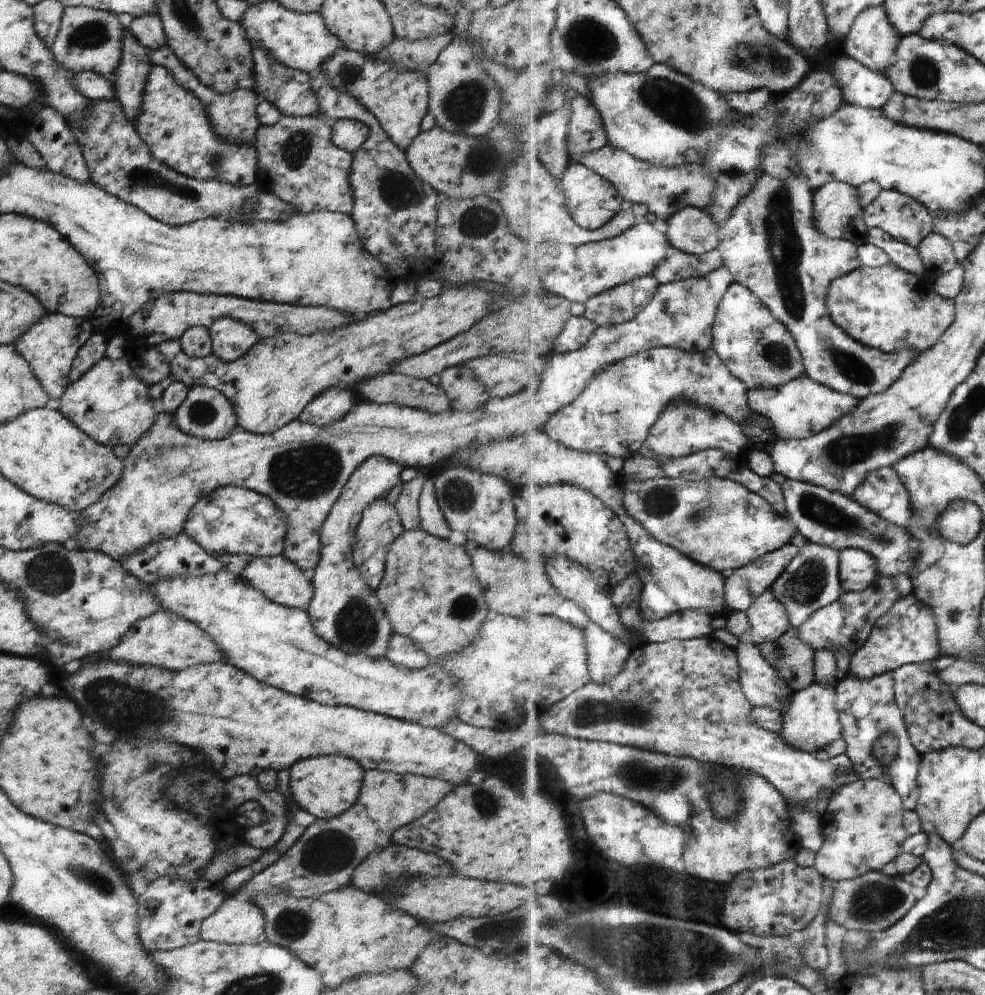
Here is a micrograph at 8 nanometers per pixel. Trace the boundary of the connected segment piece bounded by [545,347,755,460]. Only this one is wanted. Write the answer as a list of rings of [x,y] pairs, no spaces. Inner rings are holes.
[[[674,347],[644,350],[602,372],[576,402],[552,416],[545,431],[572,449],[627,460],[647,444],[651,427],[678,400],[724,412],[742,426],[754,424],[750,392],[748,384],[730,372],[713,347],[695,353]]]

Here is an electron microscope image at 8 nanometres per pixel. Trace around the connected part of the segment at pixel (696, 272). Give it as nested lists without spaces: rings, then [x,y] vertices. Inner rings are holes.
[[[674,250],[666,260],[656,268],[656,274],[661,284],[678,282],[687,278],[702,278],[724,265],[722,251],[707,252],[702,256],[688,254],[688,252]]]

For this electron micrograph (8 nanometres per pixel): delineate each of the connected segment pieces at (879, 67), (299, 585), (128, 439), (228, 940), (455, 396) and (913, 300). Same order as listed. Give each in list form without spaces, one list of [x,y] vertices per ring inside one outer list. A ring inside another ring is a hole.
[[[879,6],[866,10],[860,14],[860,18],[856,18],[852,32],[842,41],[842,52],[848,53],[872,70],[888,74],[888,70],[898,62],[898,49],[902,41],[902,34],[892,24],[886,7]]]
[[[282,555],[254,557],[241,577],[280,606],[308,610],[314,596],[310,574],[304,573]]]
[[[103,357],[82,378],[69,383],[60,398],[60,414],[73,422],[84,434],[101,445],[135,445],[150,430],[159,411],[150,398],[148,386],[128,364],[128,359],[110,360]]]
[[[230,895],[202,922],[200,938],[229,945],[255,945],[264,939],[265,920],[259,905]]]
[[[464,366],[446,368],[439,375],[439,386],[446,393],[452,410],[476,410],[490,400],[486,388]]]
[[[893,261],[882,267],[862,265],[852,274],[832,282],[828,308],[834,322],[858,342],[884,352],[912,348],[921,355],[934,348],[955,324],[957,306],[955,300],[944,298],[937,290],[930,294],[918,292],[914,288],[918,282],[918,275],[904,270]]]

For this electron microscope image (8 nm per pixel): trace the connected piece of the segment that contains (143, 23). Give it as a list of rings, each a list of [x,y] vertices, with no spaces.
[[[142,14],[138,18],[133,18],[127,28],[128,32],[132,32],[132,36],[149,52],[166,46],[167,36],[157,14]]]

